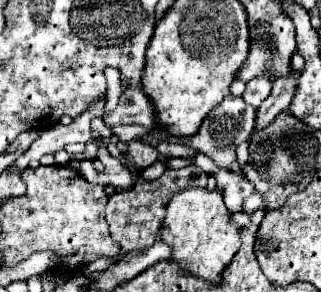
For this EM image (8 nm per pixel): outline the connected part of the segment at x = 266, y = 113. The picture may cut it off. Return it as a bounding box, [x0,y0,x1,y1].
[256,69,300,129]

